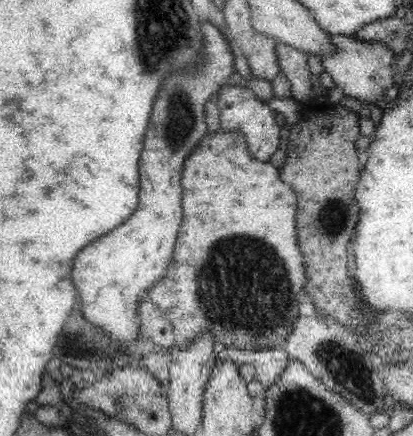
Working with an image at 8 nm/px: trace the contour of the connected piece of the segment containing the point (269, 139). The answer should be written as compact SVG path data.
M237 85L226 86L218 102L221 120L221 132L239 131L245 135L250 153L258 160L269 162L271 156L279 148L280 127L275 121L274 111L267 104L260 101L253 91Z

